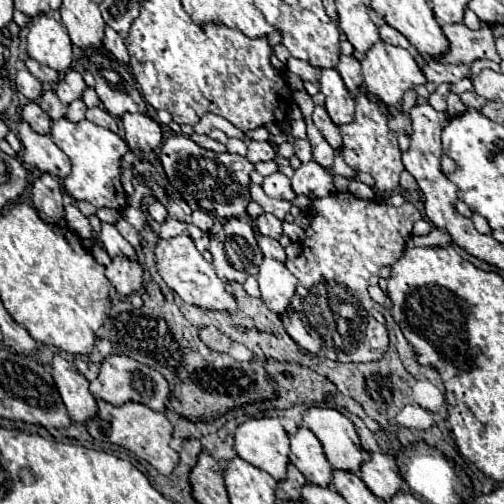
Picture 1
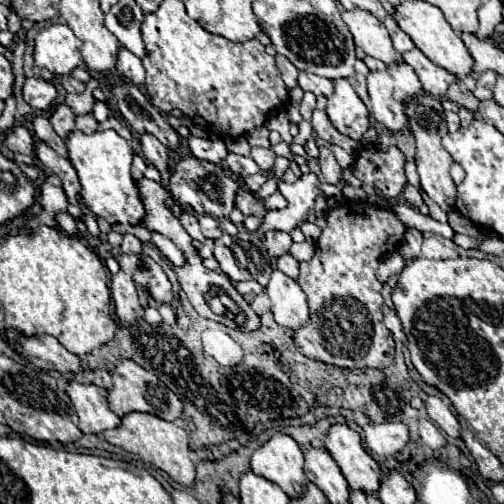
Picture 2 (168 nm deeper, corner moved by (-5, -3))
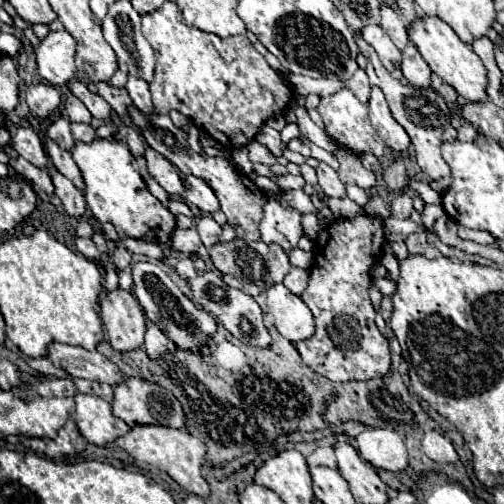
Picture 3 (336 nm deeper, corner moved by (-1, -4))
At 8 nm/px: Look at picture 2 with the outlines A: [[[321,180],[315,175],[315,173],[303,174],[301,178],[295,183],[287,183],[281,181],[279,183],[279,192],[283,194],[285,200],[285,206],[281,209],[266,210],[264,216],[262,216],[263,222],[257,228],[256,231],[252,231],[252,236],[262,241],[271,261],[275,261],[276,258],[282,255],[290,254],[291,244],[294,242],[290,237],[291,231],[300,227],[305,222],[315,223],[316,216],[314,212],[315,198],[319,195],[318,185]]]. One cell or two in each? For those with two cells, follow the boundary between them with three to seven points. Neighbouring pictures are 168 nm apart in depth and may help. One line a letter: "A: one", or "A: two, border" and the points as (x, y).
A: two, border (288, 234), (283, 230), (269, 230), (264, 235), (263, 241)

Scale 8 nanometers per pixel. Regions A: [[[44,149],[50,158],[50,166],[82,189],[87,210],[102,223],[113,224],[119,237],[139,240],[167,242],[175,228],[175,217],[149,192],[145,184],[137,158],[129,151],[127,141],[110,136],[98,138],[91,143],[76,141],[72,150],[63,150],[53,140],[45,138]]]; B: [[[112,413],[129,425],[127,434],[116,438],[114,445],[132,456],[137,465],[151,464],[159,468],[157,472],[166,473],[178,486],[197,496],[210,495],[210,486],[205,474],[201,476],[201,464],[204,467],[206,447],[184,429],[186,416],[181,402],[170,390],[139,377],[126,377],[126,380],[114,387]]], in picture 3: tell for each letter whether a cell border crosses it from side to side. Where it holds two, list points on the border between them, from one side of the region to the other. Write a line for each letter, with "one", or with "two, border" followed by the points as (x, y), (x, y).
A: two, border (70, 151), (72, 160), (81, 174), (83, 189)
B: two, border (129, 426), (135, 423), (153, 423), (183, 429)

